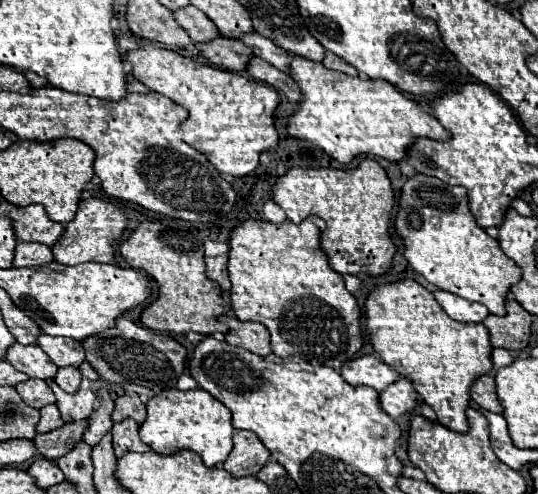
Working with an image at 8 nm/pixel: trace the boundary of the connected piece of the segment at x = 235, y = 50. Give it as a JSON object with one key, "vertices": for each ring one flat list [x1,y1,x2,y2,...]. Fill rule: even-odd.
{"vertices":[[214,38,208,42,194,42,198,54,202,54,206,60,212,64,226,68,226,70,244,70,248,56,252,50,244,46,240,40,230,40,230,38]]}

